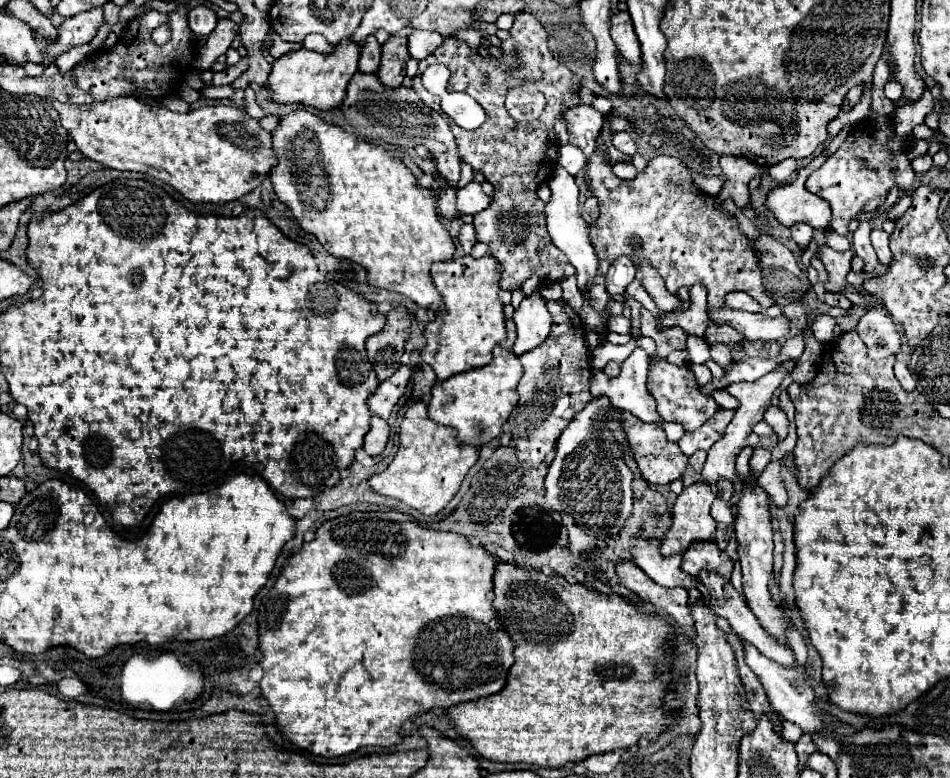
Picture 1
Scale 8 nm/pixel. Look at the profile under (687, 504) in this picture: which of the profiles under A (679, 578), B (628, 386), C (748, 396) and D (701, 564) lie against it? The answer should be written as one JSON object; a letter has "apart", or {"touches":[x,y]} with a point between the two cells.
{"A":{"touches":[666,556]},"B":"apart","C":{"touches":[707,484]},"D":{"touches":[696,542]}}

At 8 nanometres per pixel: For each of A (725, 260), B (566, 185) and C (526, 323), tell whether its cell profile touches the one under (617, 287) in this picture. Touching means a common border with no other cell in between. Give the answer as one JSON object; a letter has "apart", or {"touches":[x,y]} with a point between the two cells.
{"A":{"touches":[624,256]},"B":{"touches":[606,286]},"C":"apart"}

